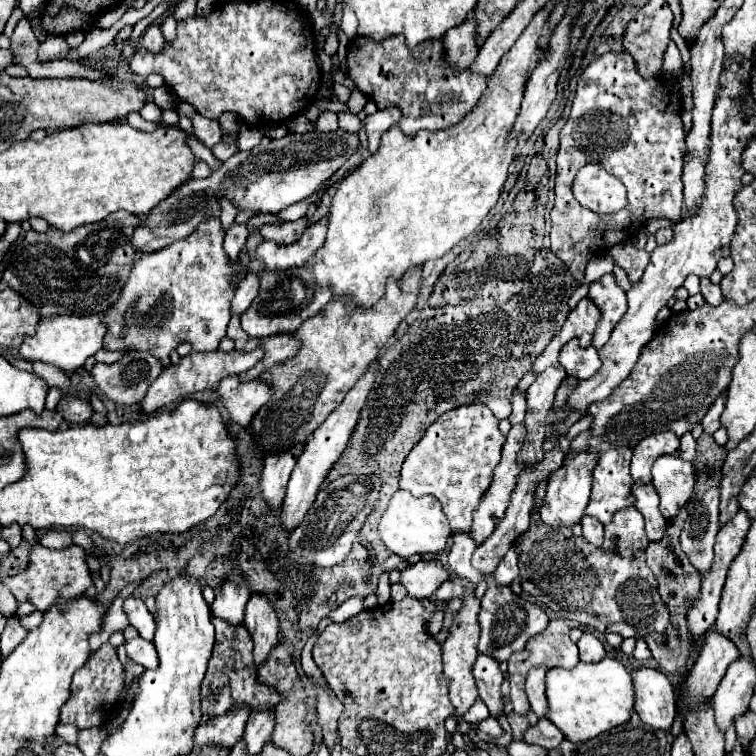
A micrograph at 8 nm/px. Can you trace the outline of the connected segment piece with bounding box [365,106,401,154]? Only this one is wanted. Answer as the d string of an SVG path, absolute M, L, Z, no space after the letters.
M385 108L385 110L377 110L375 114L365 118L365 130L367 130L367 140L369 140L369 152L375 154L379 150L379 140L383 136L383 132L387 132L397 120L401 118L399 108Z

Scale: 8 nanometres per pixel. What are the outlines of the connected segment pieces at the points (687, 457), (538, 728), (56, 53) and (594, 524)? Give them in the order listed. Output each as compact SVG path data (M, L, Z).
M686 432L680 438L681 444L681 458L685 461L693 462L696 455L696 440L693 438L691 432Z
M541 718L535 726L527 728L527 732L525 732L525 736L523 736L525 742L543 746L543 748L547 748L547 750L559 746L559 744L563 742L563 738L565 738L563 732L561 732L557 726L553 726L551 720L545 720L545 718Z
M51 36L45 42L41 42L41 46L37 50L37 58L41 62L45 62L45 60L47 62L49 60L63 60L63 58L67 58L69 52L71 52L71 48L69 48L69 44L65 42L63 36Z
M583 516L581 526L583 526L583 538L587 538L595 546L603 544L603 524L597 518Z

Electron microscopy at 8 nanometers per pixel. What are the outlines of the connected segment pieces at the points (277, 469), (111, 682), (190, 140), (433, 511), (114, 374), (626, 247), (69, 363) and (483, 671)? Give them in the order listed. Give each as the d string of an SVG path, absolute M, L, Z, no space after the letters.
M297 446L297 448L291 448L289 452L273 454L265 460L259 488L261 488L261 496L267 502L269 510L277 510L281 506L281 502L285 498L285 488L287 488L289 476L301 454L301 448L303 446Z
M103 644L75 674L71 684L71 696L61 708L61 722L71 722L79 730L101 726L103 718L113 710L115 700L123 686L123 666L111 644Z
M187 136L187 146L191 148L191 152L193 152L197 158L205 160L205 162L209 164L209 168L211 168L211 170L217 170L217 168L221 166L221 162L213 158L211 150L209 150L207 146L203 146L203 144L201 144L201 142L199 142L195 136Z
M397 490L379 520L379 536L391 552L395 552L401 558L409 558L413 554L445 550L447 538L451 536L451 528L437 498L433 496L415 498L407 490Z
M127 352L115 364L95 364L91 376L101 394L119 406L143 400L151 382L161 374L161 362L147 352Z
M619 242L607 252L615 260L615 264L627 272L631 282L637 282L643 276L643 270L649 262L649 254L645 250L637 250L631 242Z
M99 314L91 316L59 316L59 318L43 318L37 324L37 330L33 336L23 338L19 346L19 356L27 358L31 362L45 362L51 366L57 366L69 374L77 372L87 358L91 358L97 350L101 350L101 342L107 328L101 322Z
M479 654L475 664L473 664L473 676L477 680L477 690L481 700L487 704L491 716L497 716L503 712L503 702L501 702L501 682L503 674L499 670L499 662L487 654Z

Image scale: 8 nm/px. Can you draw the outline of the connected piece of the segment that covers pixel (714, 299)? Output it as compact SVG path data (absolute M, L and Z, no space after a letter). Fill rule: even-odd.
M701 278L701 294L703 294L705 302L709 302L711 306L717 306L723 300L719 284L713 284L709 278Z

